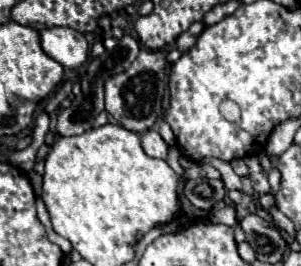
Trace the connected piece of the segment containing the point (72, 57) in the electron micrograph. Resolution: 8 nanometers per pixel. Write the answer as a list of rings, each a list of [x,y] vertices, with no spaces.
[[[73,28],[41,30],[41,46],[63,68],[79,68],[89,56],[87,38]]]

